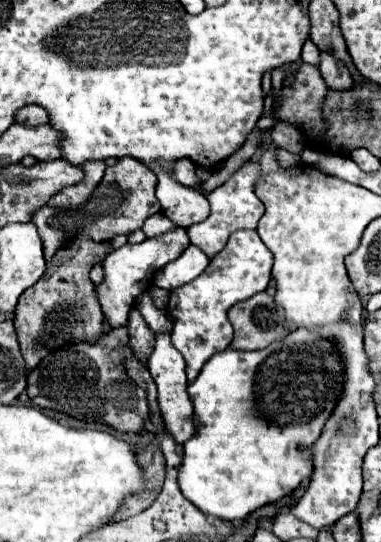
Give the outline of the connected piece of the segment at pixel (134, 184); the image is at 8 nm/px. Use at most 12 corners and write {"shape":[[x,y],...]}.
{"shape":[[112,162],[86,206],[42,206],[32,222],[48,260],[76,232],[96,242],[160,212],[154,174]]}

